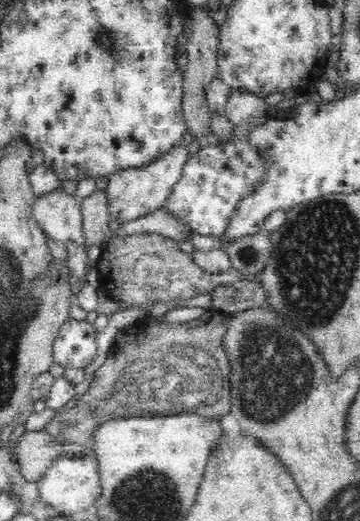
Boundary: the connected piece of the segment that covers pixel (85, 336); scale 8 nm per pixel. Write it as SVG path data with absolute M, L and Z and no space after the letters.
M69 318L54 339L54 362L65 369L85 369L97 357L97 329L85 319Z

